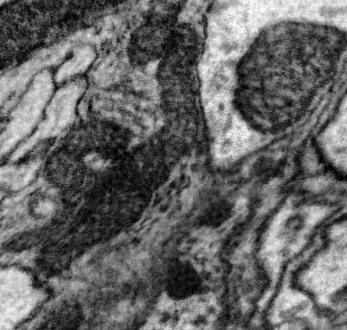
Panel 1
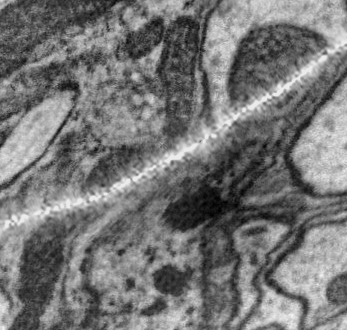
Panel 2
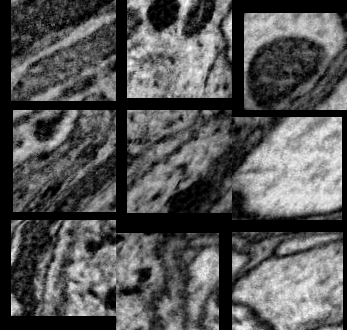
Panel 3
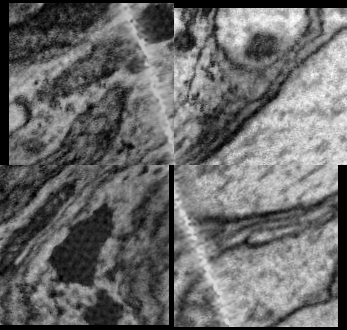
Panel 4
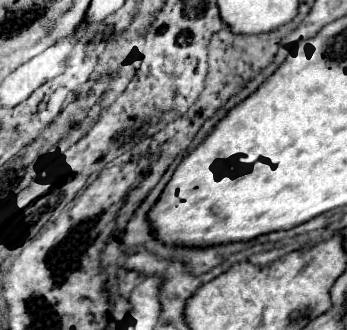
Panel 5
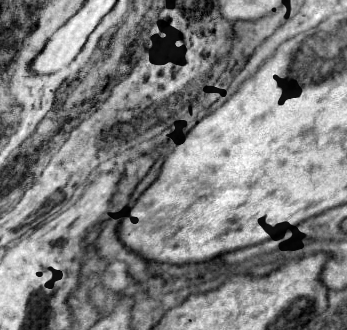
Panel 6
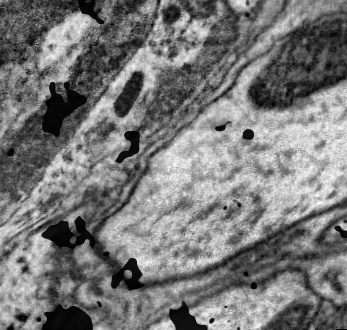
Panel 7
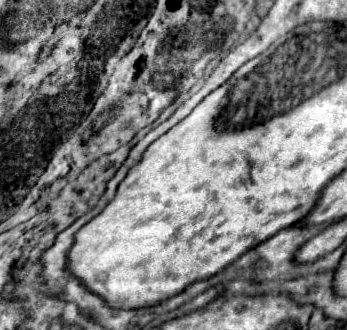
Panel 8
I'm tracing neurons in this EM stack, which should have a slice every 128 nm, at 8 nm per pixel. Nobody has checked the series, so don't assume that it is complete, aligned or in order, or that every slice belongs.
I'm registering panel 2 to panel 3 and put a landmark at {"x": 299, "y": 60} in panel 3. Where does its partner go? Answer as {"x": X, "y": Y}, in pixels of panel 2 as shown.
{"x": 282, "y": 51}

